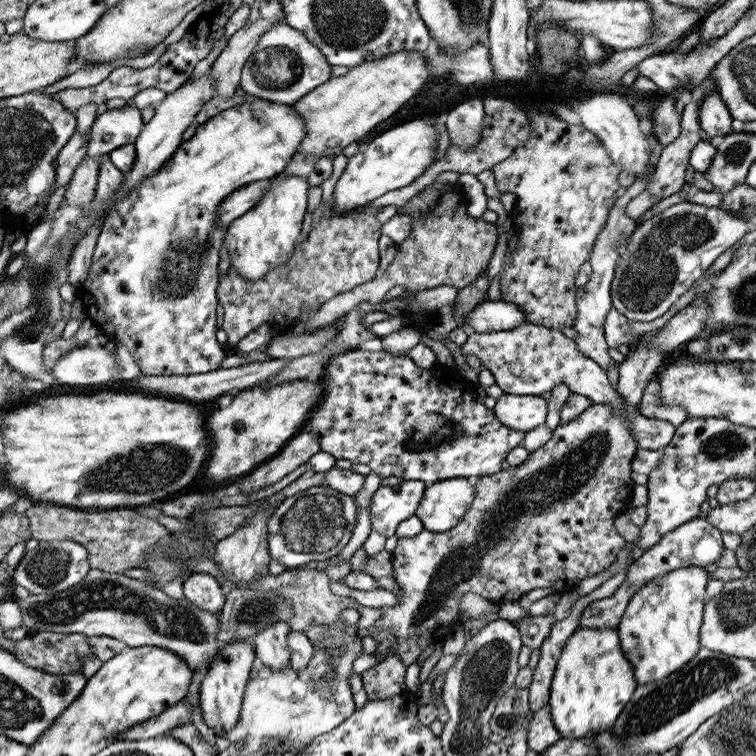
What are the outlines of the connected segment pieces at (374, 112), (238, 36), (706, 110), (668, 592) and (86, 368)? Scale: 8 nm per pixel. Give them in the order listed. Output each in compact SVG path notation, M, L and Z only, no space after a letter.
M400 50L372 62L354 66L341 77L332 77L316 86L293 106L296 114L305 118L306 135L297 152L334 158L344 148L370 134L380 122L396 114L428 78L428 64L422 52Z
M284 12L270 19L259 18L246 23L229 38L226 48L213 62L211 72L206 74L214 77L216 95L232 96L236 92L240 85L242 68L254 56L252 50L256 50L255 46L258 46L262 34L278 22L284 22Z
M714 89L710 95L702 97L700 103L700 126L702 140L716 143L733 130L733 119L719 89Z
M689 566L678 568L646 581L642 587L630 597L621 622L617 625L620 645L628 661L632 663L636 684L662 680L677 672L687 662L692 662L701 649L699 632L703 624L703 610L706 604L706 584L708 573L704 567Z
M96 345L76 348L58 358L50 374L60 385L97 385L113 382L117 370L115 352Z

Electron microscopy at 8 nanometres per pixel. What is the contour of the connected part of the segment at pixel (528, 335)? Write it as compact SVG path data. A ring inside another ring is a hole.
M528 321L514 330L472 333L461 346L462 355L476 356L483 368L494 374L496 385L504 394L542 395L558 384L566 384L571 393L582 394L595 404L609 405L622 413L627 401L616 388L612 388L606 372L590 358L583 356L574 340L556 329L538 326Z

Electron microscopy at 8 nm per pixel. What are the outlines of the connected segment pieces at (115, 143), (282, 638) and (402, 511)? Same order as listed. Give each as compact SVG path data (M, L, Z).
M131 104L116 109L105 109L89 127L91 140L84 159L106 155L112 150L134 144L145 126L142 112Z
M272 622L254 637L254 651L260 663L268 665L272 671L286 667L290 651L286 637L291 629L285 622Z
M420 480L380 486L371 499L371 530L386 538L394 536L397 526L415 514L427 488L428 484Z

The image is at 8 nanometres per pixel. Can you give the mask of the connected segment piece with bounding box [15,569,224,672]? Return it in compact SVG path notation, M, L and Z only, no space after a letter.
M91 569L82 582L62 592L43 595L29 595L15 599L19 604L23 627L35 632L82 633L88 636L111 636L127 644L128 647L159 646L175 651L188 663L191 669L205 671L220 653L222 642L218 640L219 619L216 613L200 610L186 600L172 598L162 588L140 579L130 578L120 573L109 573Z

